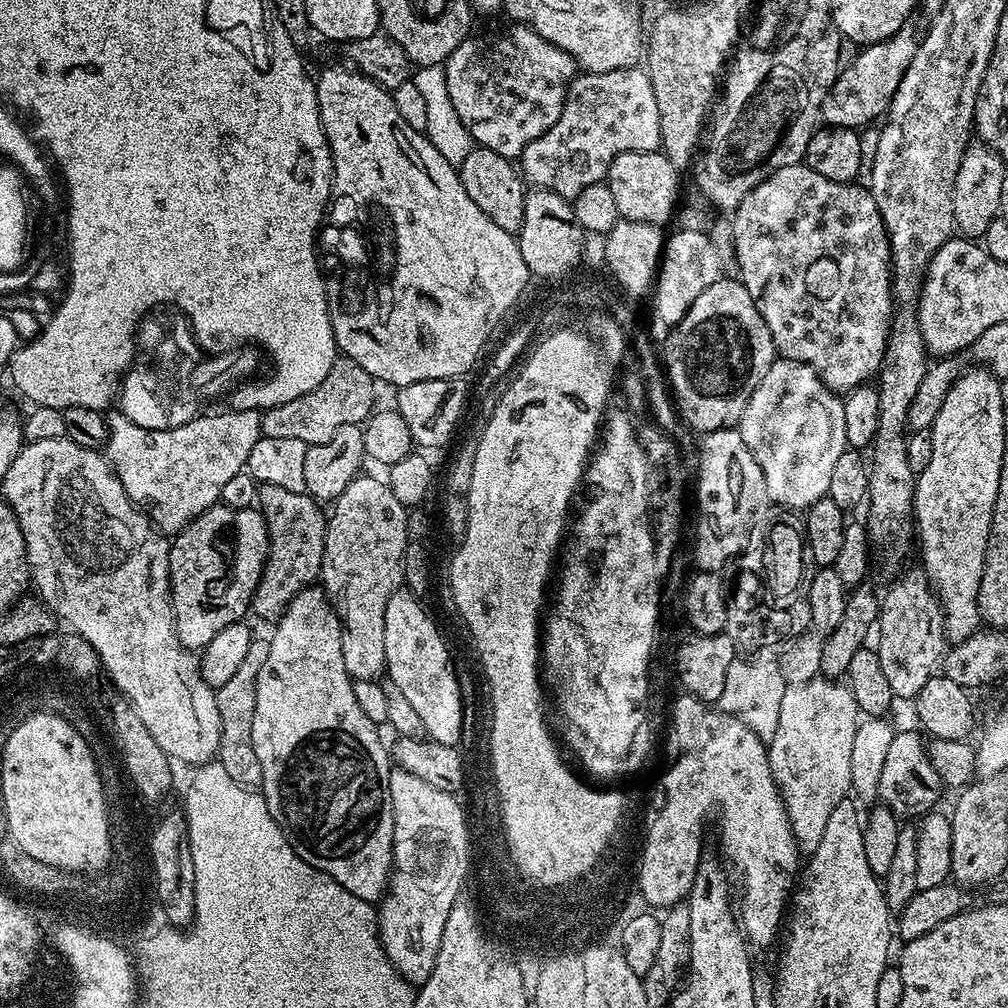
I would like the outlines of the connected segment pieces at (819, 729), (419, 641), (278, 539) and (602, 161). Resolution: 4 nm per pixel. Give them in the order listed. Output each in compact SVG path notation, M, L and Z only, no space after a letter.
M817 678L805 684L788 684L782 694L782 710L778 710L778 730L767 745L770 770L776 779L784 809L801 853L811 854L822 841L826 822L838 802L849 795L850 754L854 747L856 725L862 713L856 707L852 692L843 683L832 678Z
M401 586L397 588L396 593L386 602L386 654L384 655L384 666L386 669L387 679L394 682L394 686L398 686L398 690L402 690L402 695L406 698L406 702L410 702L410 706L414 706L414 711L418 713L418 718L422 718L422 726L426 733L427 739L438 742L442 746L457 747L461 742L460 735L464 732L464 700L460 697L460 680L456 677L456 672L452 669L452 664L448 661L448 644L444 641L444 636L440 633L438 625L432 621L432 616L426 609L420 605L421 597L417 593L409 592L407 587Z
M259 485L256 493L258 510L268 527L268 555L260 585L252 596L251 615L260 620L275 622L284 615L288 603L302 589L313 587L320 580L324 557L324 529L326 512L321 505L304 492L285 490L282 486Z
M633 66L610 70L609 72L593 72L591 74L577 75L576 79L568 85L568 98L564 102L564 109L558 118L558 122L554 122L554 126L550 126L550 130L546 130L539 138L526 146L526 150L518 158L518 167L529 185L536 188L545 188L561 196L563 200L572 202L575 201L576 196L582 194L582 190L586 190L586 186L594 186L601 183L607 177L610 166L618 154L622 154L623 152L658 152L661 151L661 148L662 126L660 125L660 115L658 114L658 102L654 98L654 86L643 67Z

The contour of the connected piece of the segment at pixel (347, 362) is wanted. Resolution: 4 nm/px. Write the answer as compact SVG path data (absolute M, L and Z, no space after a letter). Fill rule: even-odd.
M341 355L334 362L330 374L306 394L294 398L294 402L282 402L282 406L266 408L260 412L260 435L266 438L299 438L307 444L330 442L342 426L363 425L374 411L377 385L372 375L358 362Z

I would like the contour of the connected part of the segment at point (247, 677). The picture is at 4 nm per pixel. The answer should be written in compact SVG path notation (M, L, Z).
M253 639L250 650L246 650L246 658L242 666L229 678L221 688L215 689L218 702L218 718L220 719L220 750L218 763L223 766L230 778L234 778L245 788L255 789L262 785L262 766L258 763L258 753L254 751L254 702L256 701L256 683L258 670L262 670L262 662L266 662L268 640Z

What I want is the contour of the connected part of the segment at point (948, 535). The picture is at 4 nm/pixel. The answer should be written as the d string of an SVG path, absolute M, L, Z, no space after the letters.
M972 366L969 372L961 371L953 380L932 423L930 462L926 470L916 477L914 528L918 533L918 548L920 544L919 563L928 575L928 582L944 611L944 635L952 642L970 638L982 624L978 594L988 553L988 539L992 533L992 515L1002 474L1002 454L1006 450L1004 412L1006 406L1002 402L997 377L983 366Z

